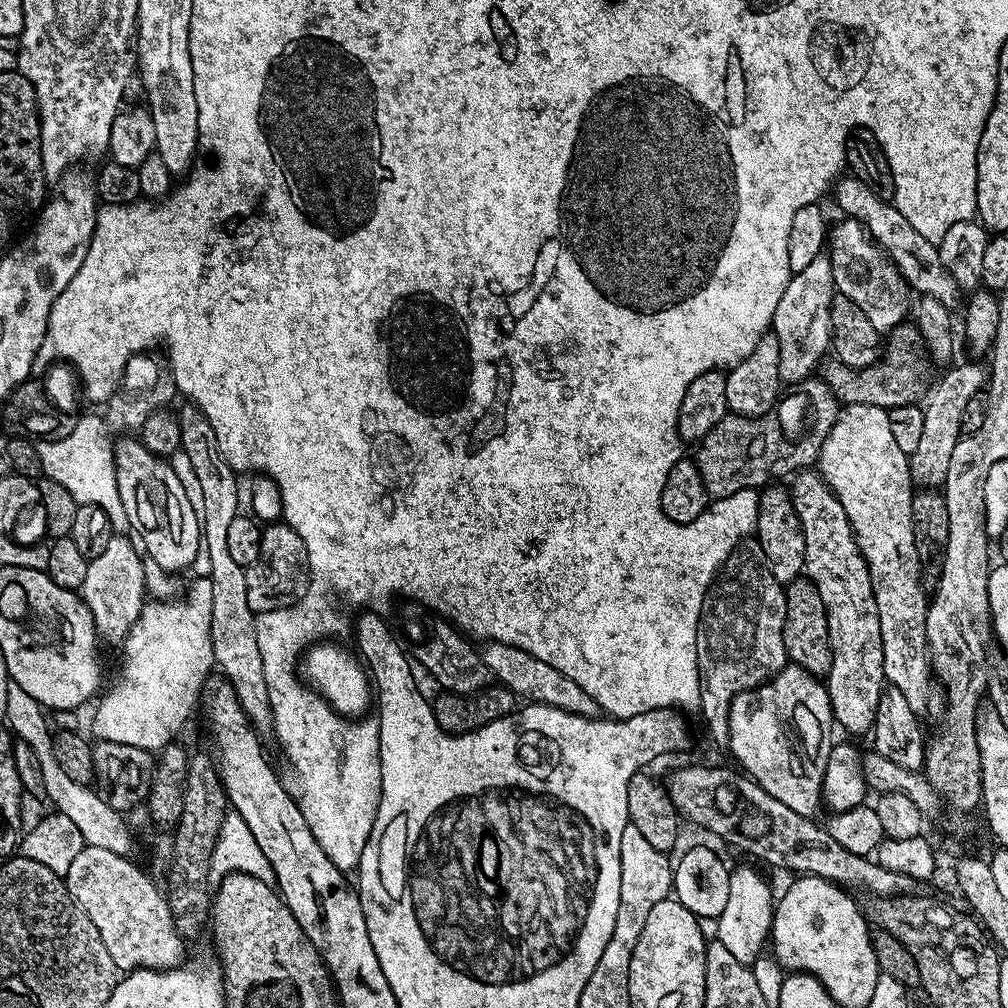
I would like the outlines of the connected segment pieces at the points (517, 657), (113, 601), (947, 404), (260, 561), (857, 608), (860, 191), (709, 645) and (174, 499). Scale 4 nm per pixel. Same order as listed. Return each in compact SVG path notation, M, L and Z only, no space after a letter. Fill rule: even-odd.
M497 640L485 643L482 655L491 679L497 685L509 688L521 701L554 706L558 710L566 710L570 714L579 716L595 717L597 715L598 706L594 698L590 698L588 690L578 686L574 678L566 678L562 670L554 670L554 666L542 662L542 658L534 658L518 646L510 646Z
M113 534L103 554L98 554L88 562L86 580L79 588L79 595L84 604L92 612L99 635L104 636L116 646L123 645L124 639L134 622L142 614L146 597L144 597L144 564L137 545L128 541L124 534ZM136 548L137 552L136 553ZM140 556L141 560L140 561Z
M964 362L950 369L940 380L933 385L924 404L921 441L909 456L908 469L911 472L913 483L920 488L941 487L950 468L951 455L957 446L963 432L961 420L963 408L974 396L983 391L987 383L987 371L974 363Z
M272 522L260 533L260 553L258 558L244 569L246 578L246 602L254 613L269 612L288 608L296 604L306 594L310 573L308 555L302 538L286 522Z
M798 471L792 481L794 482L790 484L790 491L794 510L802 522L802 534L806 538L804 572L808 579L814 582L814 586L818 586L818 594L822 594L822 606L826 606L828 615L828 642L832 650L832 665L826 677L826 687L832 707L832 719L848 732L871 733L876 723L876 712L886 692L882 662L882 630L878 622L878 606L874 602L872 579L860 553L854 530L850 526L850 518L846 518L842 502L838 502L838 498L819 471Z
M846 176L835 183L834 192L835 188L836 202L843 211L841 213L849 219L862 222L875 243L898 266L899 272L911 291L919 295L936 298L950 310L956 309L955 307L959 302L961 305L962 289L959 288L957 283L954 282L953 276L946 270L935 241L923 238L922 234L919 234L918 230L910 225L910 222L903 217L893 203L881 199L864 180Z
M741 542L732 551L727 553L724 561L724 567L719 569L718 575L713 579L708 594L704 598L704 605L700 611L700 629L696 635L696 653L698 654L698 670L700 671L700 707L699 715L704 715L704 724L708 727L708 732L712 735L712 740L721 746L727 745L728 742L728 715L730 714L730 706L734 702L734 698L743 692L751 692L754 688L759 688L761 684L767 684L772 677L777 676L780 671L789 663L788 651L784 645L784 619L786 618L786 598L784 597L785 585L780 584L774 578L774 574L770 570L770 566L766 562L766 558L762 554L762 546L758 542Z
M138 438L117 439L114 455L118 494L131 531L140 535L139 543L142 548L144 543L146 556L148 551L147 559L168 572L191 569L202 546L202 518L194 514L194 506L190 506L190 498L186 498L186 490L182 482L178 482L178 474L174 474L171 463L152 453Z

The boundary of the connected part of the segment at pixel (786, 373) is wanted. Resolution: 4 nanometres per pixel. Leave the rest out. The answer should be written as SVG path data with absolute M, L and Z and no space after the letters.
M824 254L814 258L814 262L806 266L806 270L795 273L786 290L782 290L782 298L778 298L778 306L774 310L770 325L771 335L778 338L781 381L788 383L789 380L789 385L799 385L801 381L811 377L825 359L832 343L830 302L835 295L837 290L832 277L832 267Z

